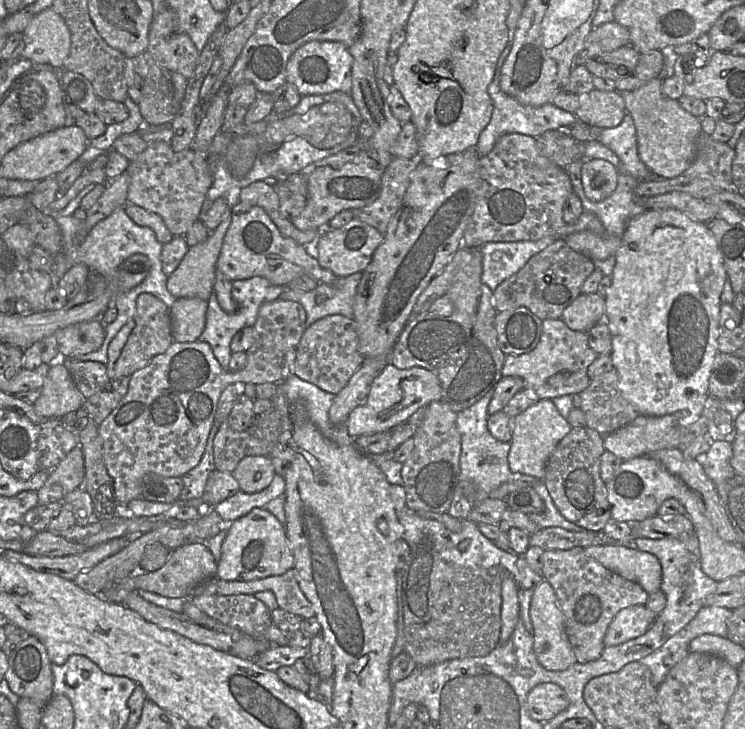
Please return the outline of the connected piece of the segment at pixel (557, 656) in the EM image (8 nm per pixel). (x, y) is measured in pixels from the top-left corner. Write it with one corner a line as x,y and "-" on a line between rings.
543,580
534,588
530,603
530,618
533,624
533,650
539,663
550,671
563,671
576,663
576,656
566,634
563,614
551,585

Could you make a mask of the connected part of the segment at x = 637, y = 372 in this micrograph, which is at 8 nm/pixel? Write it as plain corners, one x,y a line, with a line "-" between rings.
676,209
644,210
630,219
621,237
621,246
614,255
615,266
611,275
612,284
605,296
604,320
609,327
612,341
611,359
618,375
618,387
623,397
631,403
640,415
664,416
674,415
682,426
696,422
702,415
709,397
709,377
714,358
719,353
718,338
720,335
720,296
727,274
715,236
706,223
698,222

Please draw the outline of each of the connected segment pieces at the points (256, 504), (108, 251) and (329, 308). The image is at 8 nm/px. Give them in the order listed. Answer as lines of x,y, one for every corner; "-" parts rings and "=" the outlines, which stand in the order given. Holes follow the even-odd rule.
275,475
270,485
264,490
252,494
239,490
213,508
229,524
245,516
254,508
265,508
271,500
284,495
284,492
283,476
=
96,184
84,187
77,196
72,199
65,208
54,214
54,219
59,225
62,233
61,252
53,258
50,274
53,279
60,280
65,272
75,264
85,264
91,273
100,273
105,277
114,277
119,266
134,254
146,255
150,260
150,270
146,278
134,288
119,292
113,299
113,306
118,311
117,319
105,327
105,339
102,346
91,353
73,357
80,361
95,361
102,364
108,363
108,347
111,341
120,332
122,327
136,314
138,297
143,293
150,293
163,301
169,308
176,301
176,298
167,289
167,276
163,272
161,251
162,245
154,231
149,227
137,225
125,212
124,207
114,211
109,217
98,222
86,235
82,242
77,241
77,233
83,229
83,221
73,217
73,213
80,207
81,200
87,195
=
357,272
347,277
338,278
333,284
318,283
317,287
311,291
295,291
287,288
279,298
297,302
304,308
306,312
306,327
329,315
342,315
353,319
353,304
361,277
362,273
-
318,295
325,296
325,300
321,304
316,303
315,298

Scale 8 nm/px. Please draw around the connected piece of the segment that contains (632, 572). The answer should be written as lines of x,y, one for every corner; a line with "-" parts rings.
589,546
585,553
608,570
638,583
650,595
661,589
662,567
648,552
624,546

